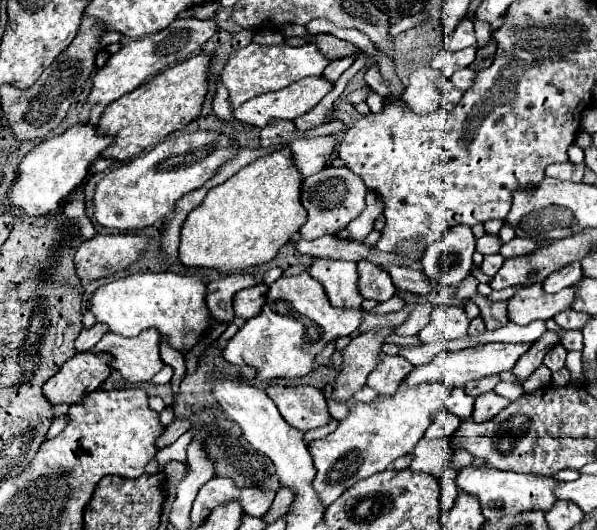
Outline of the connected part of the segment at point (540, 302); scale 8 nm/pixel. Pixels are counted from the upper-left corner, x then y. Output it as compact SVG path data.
M532 284L528 288L518 290L508 300L508 316L514 324L530 324L532 320L550 320L554 314L564 312L572 308L572 300L576 300L576 292L572 292L572 286L548 294L540 284Z

